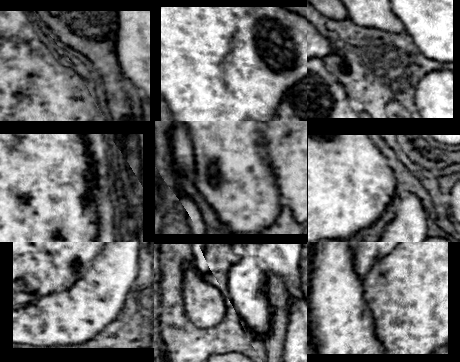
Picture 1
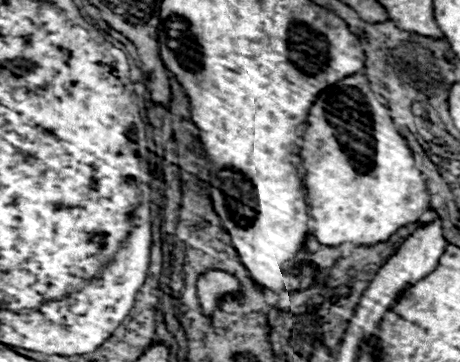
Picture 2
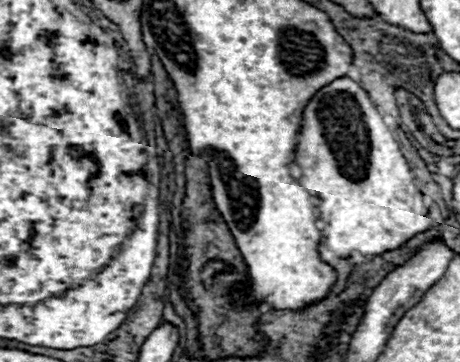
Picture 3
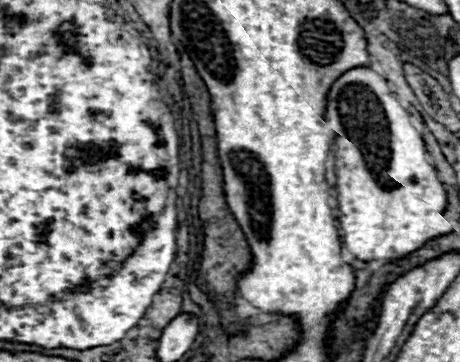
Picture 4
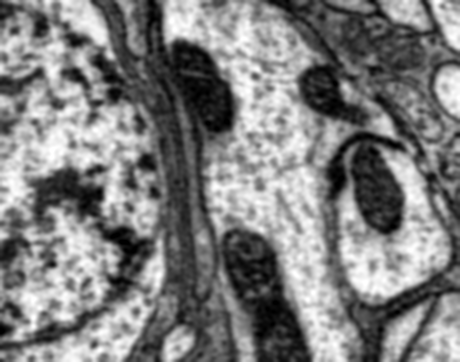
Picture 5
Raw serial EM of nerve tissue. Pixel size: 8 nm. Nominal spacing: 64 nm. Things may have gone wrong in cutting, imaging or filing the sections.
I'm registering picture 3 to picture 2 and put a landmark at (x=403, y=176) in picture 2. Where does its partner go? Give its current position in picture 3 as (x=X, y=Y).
(x=393, y=176)

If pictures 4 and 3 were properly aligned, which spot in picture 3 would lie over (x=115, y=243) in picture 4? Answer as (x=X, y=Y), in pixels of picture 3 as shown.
(x=99, y=245)

